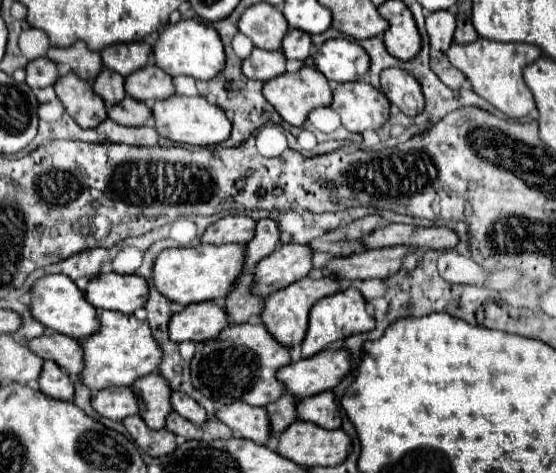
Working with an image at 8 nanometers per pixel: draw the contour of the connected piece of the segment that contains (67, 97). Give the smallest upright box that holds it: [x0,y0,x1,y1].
[55,73,107,127]

